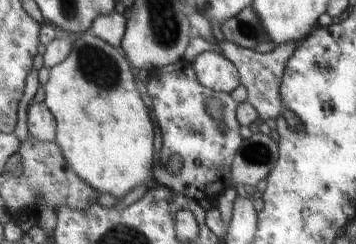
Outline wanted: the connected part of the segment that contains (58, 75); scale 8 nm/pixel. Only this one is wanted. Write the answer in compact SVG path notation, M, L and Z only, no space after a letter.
M85 32L72 39L72 49L69 56L50 68L49 79L44 86L44 103L56 118L57 136L55 143L59 144L65 160L71 170L101 194L111 194L121 198L137 186L153 187L153 160L155 160L155 138L153 124L143 104L131 68L126 56L121 56L113 46L99 37Z

